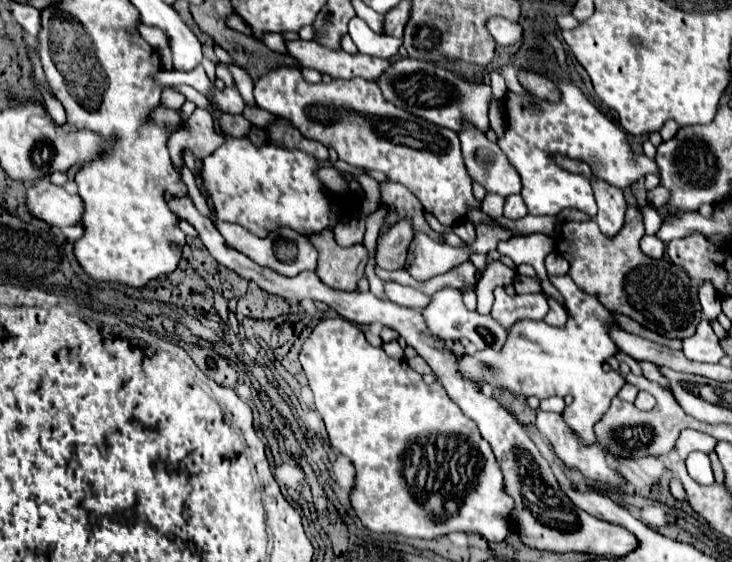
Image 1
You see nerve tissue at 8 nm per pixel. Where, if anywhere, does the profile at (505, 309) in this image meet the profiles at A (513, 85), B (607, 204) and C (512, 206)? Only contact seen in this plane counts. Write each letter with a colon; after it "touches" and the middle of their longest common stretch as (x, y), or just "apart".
A: apart
B: apart
C: apart

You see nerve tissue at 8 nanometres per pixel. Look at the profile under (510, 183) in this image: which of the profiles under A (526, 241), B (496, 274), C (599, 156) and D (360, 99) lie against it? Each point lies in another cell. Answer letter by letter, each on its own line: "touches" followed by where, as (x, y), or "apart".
A: apart
B: apart
C: touches (512, 165)
D: touches (463, 159)

